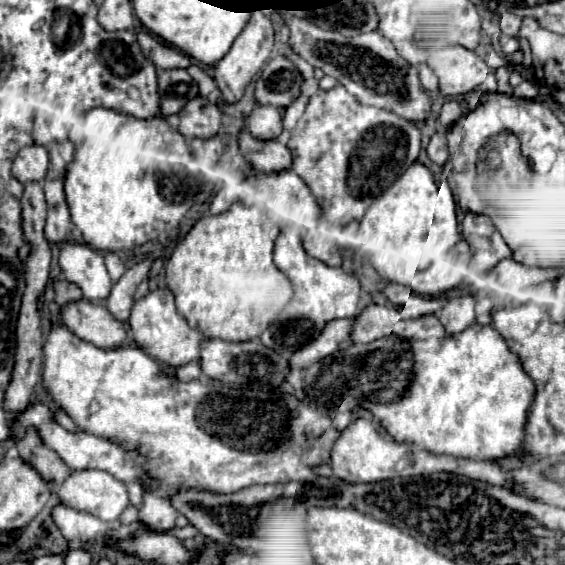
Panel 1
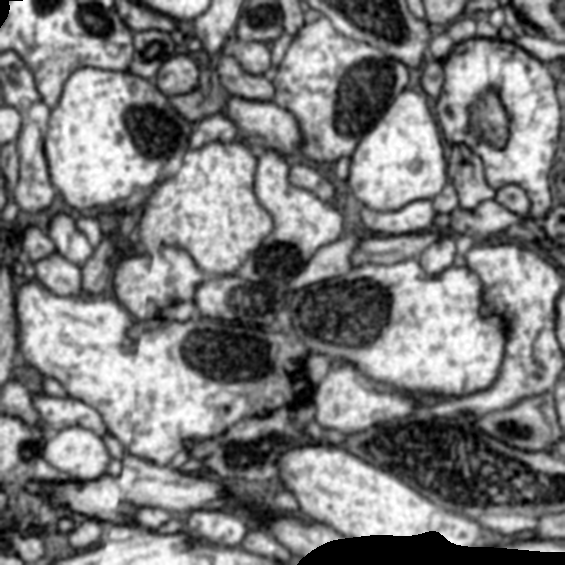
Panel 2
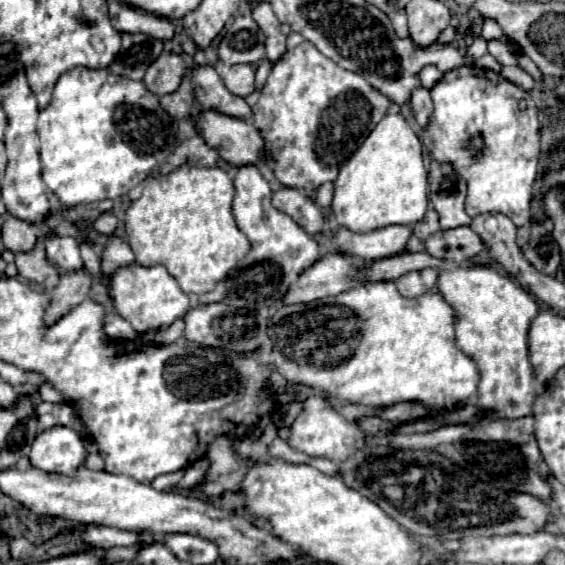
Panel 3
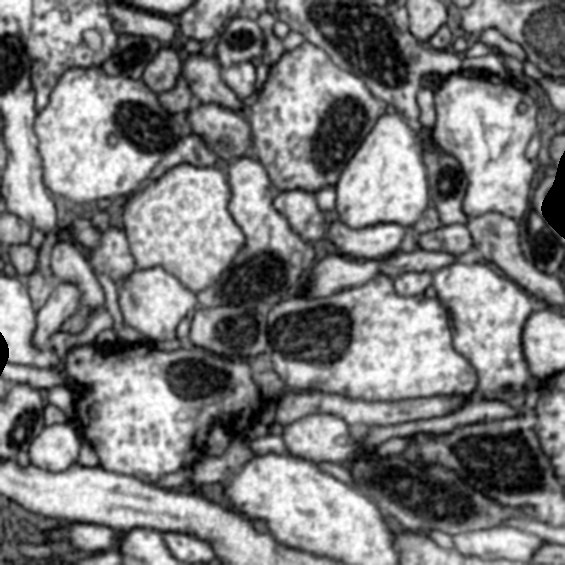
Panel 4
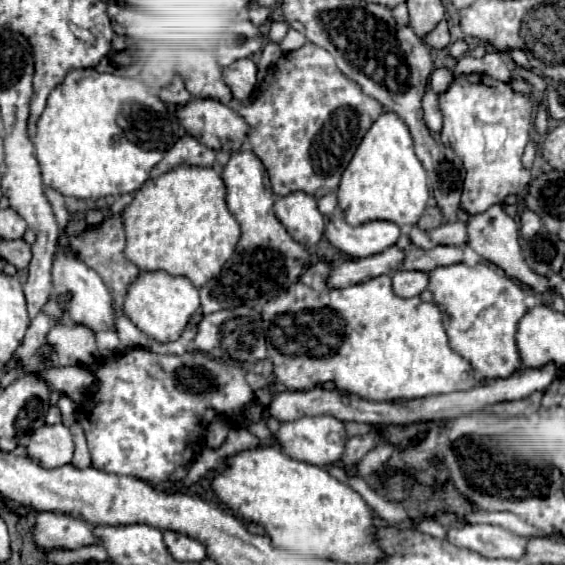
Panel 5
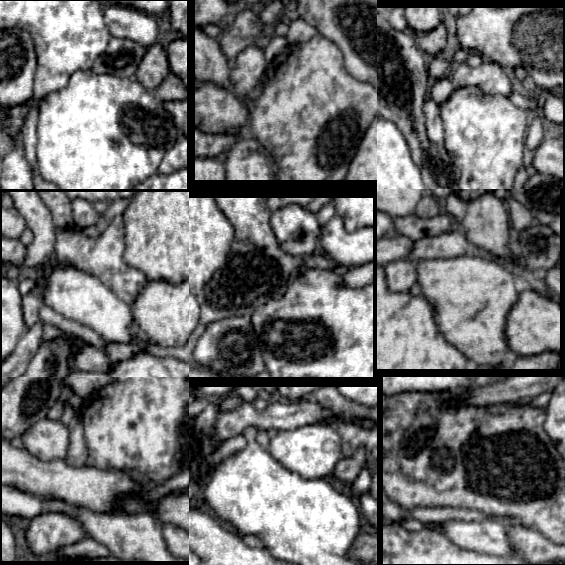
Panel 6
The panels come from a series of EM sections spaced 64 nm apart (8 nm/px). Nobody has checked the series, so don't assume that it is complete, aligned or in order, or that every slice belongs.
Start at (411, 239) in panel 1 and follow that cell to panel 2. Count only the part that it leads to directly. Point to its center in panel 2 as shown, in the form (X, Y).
(402, 160)

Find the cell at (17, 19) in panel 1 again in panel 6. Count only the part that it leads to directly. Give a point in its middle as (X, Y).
(69, 33)

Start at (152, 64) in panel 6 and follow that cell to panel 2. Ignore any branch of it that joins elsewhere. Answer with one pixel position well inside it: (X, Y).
(179, 76)

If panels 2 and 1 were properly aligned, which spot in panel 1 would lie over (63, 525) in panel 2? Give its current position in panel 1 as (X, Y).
(74, 564)

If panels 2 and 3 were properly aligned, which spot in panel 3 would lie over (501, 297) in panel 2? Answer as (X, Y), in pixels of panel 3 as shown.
(481, 324)

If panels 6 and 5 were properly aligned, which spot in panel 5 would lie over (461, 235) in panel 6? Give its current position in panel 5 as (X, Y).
(467, 243)

